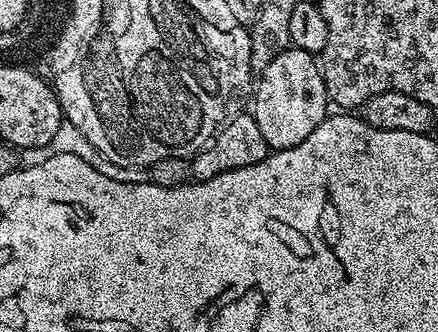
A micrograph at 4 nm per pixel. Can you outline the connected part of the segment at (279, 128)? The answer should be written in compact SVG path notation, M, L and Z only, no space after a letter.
M288 47L267 69L259 72L251 95L251 114L263 132L263 141L273 151L291 149L299 141L307 141L320 123L327 119L327 96L318 60L309 51Z

